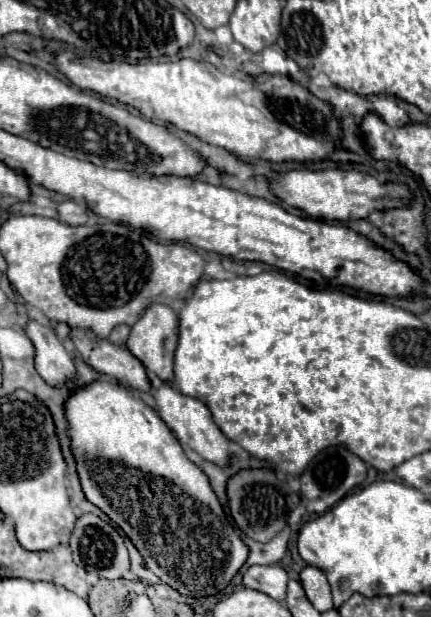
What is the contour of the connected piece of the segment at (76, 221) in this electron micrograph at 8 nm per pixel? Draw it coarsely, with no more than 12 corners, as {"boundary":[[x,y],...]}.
{"boundary":[[74,200],[58,204],[60,220],[80,226],[88,220],[86,206]]}

